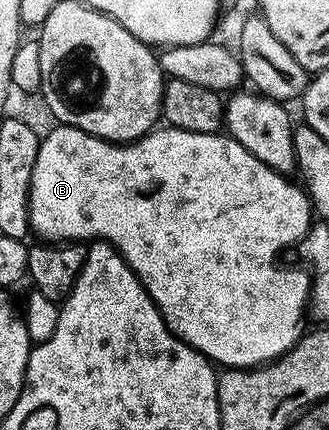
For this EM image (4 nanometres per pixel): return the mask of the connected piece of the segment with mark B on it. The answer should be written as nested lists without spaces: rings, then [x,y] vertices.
[[[71,125],[54,126],[48,137],[44,136],[39,143],[39,150],[37,151],[37,163],[33,163],[33,175],[31,176],[31,184],[27,187],[27,223],[32,234],[36,233],[36,238],[42,239],[47,243],[90,243],[94,240],[108,241],[113,248],[125,259],[125,263],[129,263],[129,267],[139,277],[139,281],[145,287],[145,291],[153,299],[153,303],[158,307],[160,315],[165,319],[165,323],[169,326],[172,333],[176,337],[180,337],[186,345],[191,345],[199,353],[204,353],[207,360],[219,367],[226,367],[229,369],[253,369],[256,365],[266,365],[269,361],[276,361],[283,353],[288,353],[292,347],[299,341],[305,332],[303,326],[303,317],[305,321],[305,306],[308,296],[311,291],[311,278],[306,272],[303,273],[299,269],[282,269],[275,260],[279,257],[279,252],[282,251],[286,245],[298,246],[302,242],[303,236],[307,234],[307,229],[313,223],[313,206],[310,197],[307,196],[302,184],[291,182],[290,176],[273,171],[273,167],[265,167],[265,163],[261,159],[257,159],[249,151],[245,151],[245,147],[241,147],[241,143],[234,141],[231,136],[224,135],[222,132],[218,133],[194,133],[193,131],[185,131],[184,129],[172,129],[170,127],[156,127],[145,136],[139,138],[137,141],[129,141],[126,143],[116,143],[114,141],[102,141],[100,137],[89,135],[85,131],[75,129]]]

